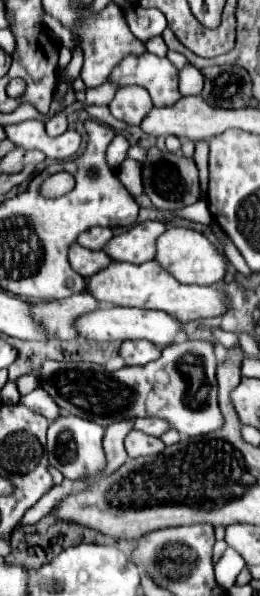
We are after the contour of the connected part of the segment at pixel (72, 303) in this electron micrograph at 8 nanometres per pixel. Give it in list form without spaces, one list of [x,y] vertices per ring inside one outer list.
[[[89,292],[73,294],[65,300],[55,300],[47,304],[31,304],[33,314],[41,320],[41,326],[55,332],[59,340],[73,340],[79,336],[75,330],[75,320],[87,312],[97,310],[101,304]]]

